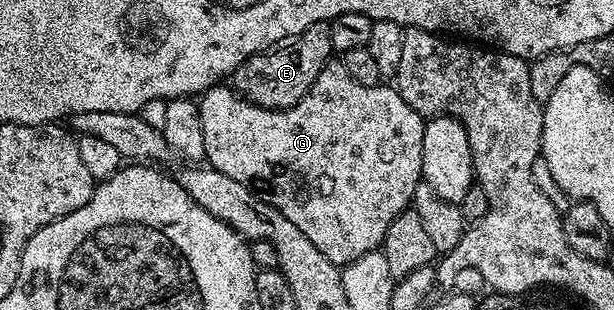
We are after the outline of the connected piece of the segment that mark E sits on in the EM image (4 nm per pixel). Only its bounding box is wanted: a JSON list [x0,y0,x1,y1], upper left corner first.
[231,21,333,109]

